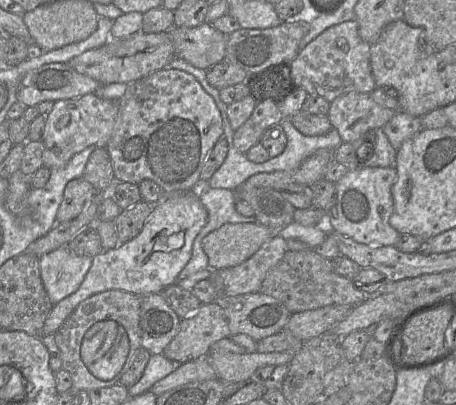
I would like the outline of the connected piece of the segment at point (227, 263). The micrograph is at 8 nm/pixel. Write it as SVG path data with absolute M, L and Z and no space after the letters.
M257 221L222 225L206 235L202 241L209 268L219 270L241 264L274 235L278 235L275 230Z

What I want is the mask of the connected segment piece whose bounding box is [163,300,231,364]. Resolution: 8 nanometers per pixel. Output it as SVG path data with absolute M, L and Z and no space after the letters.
M216 300L208 304L202 304L196 311L196 315L181 319L177 334L164 349L163 354L169 360L182 364L207 356L214 343L231 335L225 306L221 302Z

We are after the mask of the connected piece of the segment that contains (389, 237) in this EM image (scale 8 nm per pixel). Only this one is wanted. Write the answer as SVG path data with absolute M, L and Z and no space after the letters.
M357 167L335 183L335 195L326 210L331 230L354 241L370 246L395 246L400 234L390 225L394 212L392 187L397 180L397 170L392 167Z

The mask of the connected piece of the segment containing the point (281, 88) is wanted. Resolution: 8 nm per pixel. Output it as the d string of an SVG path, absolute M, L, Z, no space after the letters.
M290 62L271 65L248 74L244 83L258 102L270 99L278 103L297 88L291 77Z

